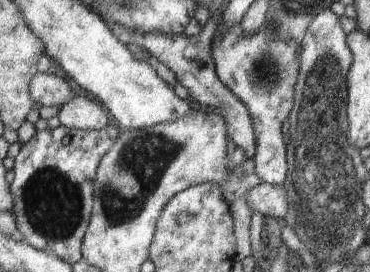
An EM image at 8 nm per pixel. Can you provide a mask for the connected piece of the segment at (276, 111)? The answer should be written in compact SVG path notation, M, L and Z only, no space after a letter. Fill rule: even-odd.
M265 23L257 34L245 36L240 24L215 33L211 56L217 78L231 90L249 110L255 130L255 174L263 183L284 186L287 180L285 136L281 133L283 121L293 108L295 82L299 76L299 46L296 40L279 40L273 24Z

